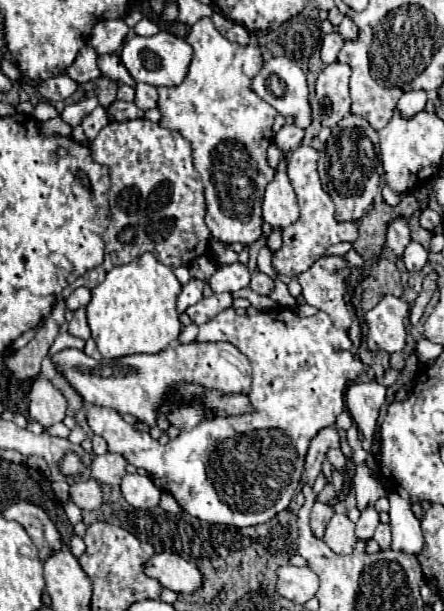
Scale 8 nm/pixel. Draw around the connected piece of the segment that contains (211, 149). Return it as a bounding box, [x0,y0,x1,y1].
[158,17,276,245]

